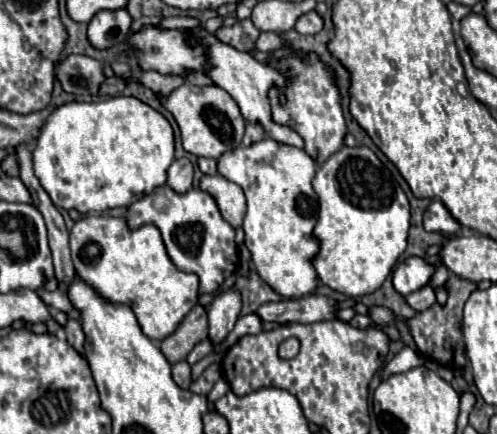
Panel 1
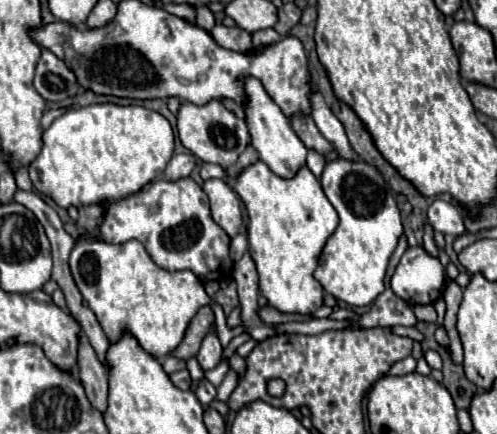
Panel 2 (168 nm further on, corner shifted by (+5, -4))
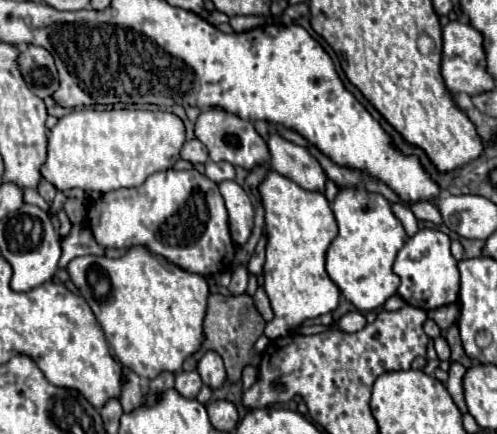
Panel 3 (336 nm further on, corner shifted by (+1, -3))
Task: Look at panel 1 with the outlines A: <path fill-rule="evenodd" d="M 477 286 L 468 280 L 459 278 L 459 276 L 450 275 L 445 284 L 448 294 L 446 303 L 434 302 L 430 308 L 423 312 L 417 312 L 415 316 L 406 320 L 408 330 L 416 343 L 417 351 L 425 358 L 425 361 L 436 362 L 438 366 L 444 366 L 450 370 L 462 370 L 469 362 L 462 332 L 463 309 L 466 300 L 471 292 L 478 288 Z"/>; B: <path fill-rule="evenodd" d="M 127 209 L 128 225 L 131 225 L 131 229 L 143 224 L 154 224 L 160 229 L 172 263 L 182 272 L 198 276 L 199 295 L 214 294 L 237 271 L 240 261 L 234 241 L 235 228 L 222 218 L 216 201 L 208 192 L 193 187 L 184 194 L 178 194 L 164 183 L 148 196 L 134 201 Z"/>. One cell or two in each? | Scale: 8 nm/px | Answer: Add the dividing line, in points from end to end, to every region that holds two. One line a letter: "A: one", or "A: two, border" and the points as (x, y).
A: one
B: one

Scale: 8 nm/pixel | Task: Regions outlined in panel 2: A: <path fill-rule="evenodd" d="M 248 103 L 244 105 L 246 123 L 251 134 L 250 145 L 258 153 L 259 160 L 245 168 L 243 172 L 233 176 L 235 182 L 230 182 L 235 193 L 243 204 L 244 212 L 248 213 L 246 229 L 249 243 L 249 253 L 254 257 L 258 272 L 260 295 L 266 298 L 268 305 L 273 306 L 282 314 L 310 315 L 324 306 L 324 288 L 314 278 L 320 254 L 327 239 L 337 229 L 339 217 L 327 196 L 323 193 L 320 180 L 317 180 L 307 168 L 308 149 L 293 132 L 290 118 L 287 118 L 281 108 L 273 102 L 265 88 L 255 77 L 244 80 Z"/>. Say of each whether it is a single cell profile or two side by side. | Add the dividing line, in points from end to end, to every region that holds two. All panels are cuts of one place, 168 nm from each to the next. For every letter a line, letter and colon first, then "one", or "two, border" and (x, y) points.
A: two, border (259, 160), (277, 175), (285, 178), (292, 178), (305, 164)

